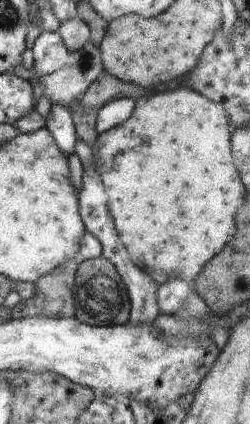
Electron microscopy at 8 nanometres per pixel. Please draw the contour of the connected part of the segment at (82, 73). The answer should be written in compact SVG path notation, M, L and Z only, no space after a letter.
M92 41L81 51L71 52L69 65L61 71L56 71L47 77L42 77L42 83L46 86L46 96L52 104L61 103L65 107L71 108L77 99L84 97L92 85L104 75L106 70L104 64L104 53L102 48L97 47Z

